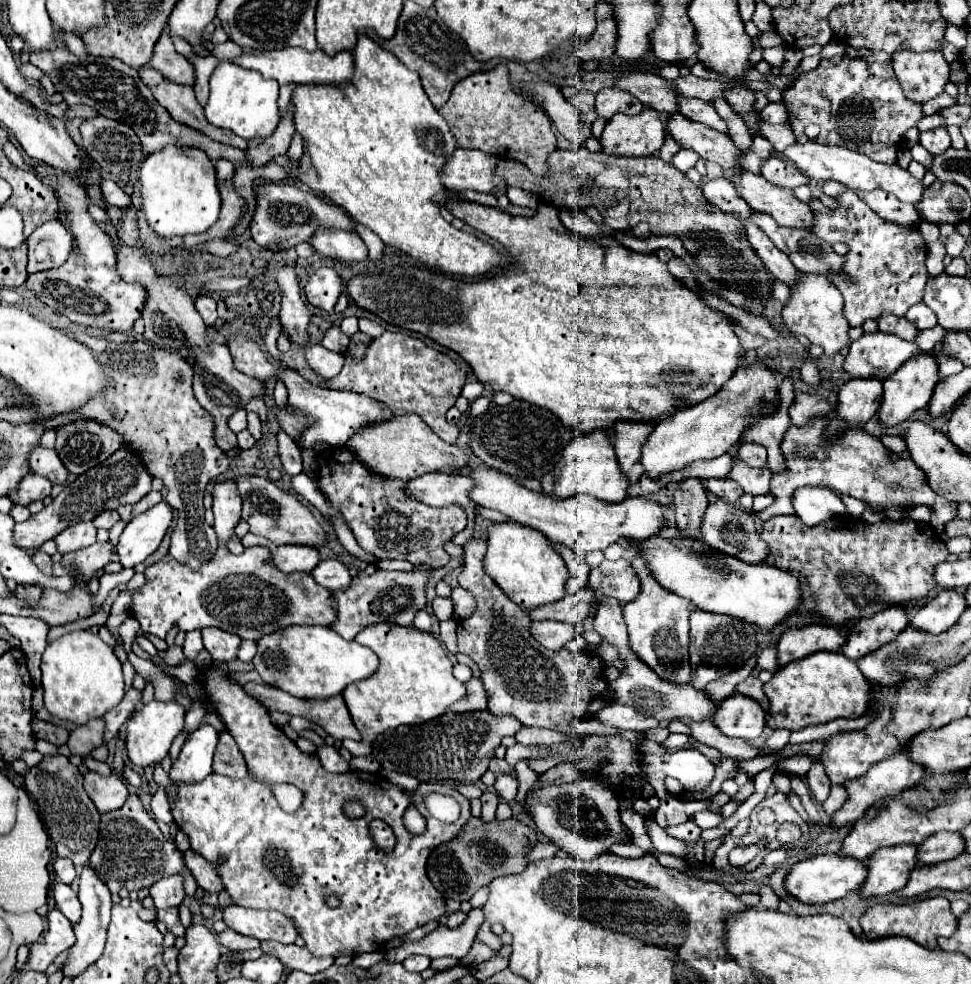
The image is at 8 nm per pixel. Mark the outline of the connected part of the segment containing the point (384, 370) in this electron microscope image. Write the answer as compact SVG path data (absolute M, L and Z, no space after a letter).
M384 331L380 337L372 339L362 359L346 357L342 371L326 383L330 389L366 393L392 409L410 409L410 413L420 415L422 421L446 441L456 441L460 435L458 427L448 425L446 411L456 403L466 383L466 373L446 353L432 349L422 339L398 331Z

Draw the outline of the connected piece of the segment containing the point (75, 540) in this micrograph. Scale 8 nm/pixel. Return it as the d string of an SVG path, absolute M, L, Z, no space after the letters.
M92 523L72 525L56 535L56 545L58 545L60 553L78 551L78 549L90 547L94 543L96 543L96 527Z

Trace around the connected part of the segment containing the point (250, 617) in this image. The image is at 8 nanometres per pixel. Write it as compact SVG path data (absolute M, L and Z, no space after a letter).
M220 545L210 563L200 571L192 571L176 565L176 561L166 555L146 567L144 575L148 581L132 595L132 615L144 633L152 633L160 639L176 625L180 631L218 627L250 641L258 641L290 625L332 625L338 619L336 601L326 587L318 585L314 577L306 573L284 575L270 559L268 549L250 547L244 549L242 555L232 555Z

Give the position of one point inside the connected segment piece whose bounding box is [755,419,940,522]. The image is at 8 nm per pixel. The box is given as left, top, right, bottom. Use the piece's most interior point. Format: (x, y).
(859, 465)

